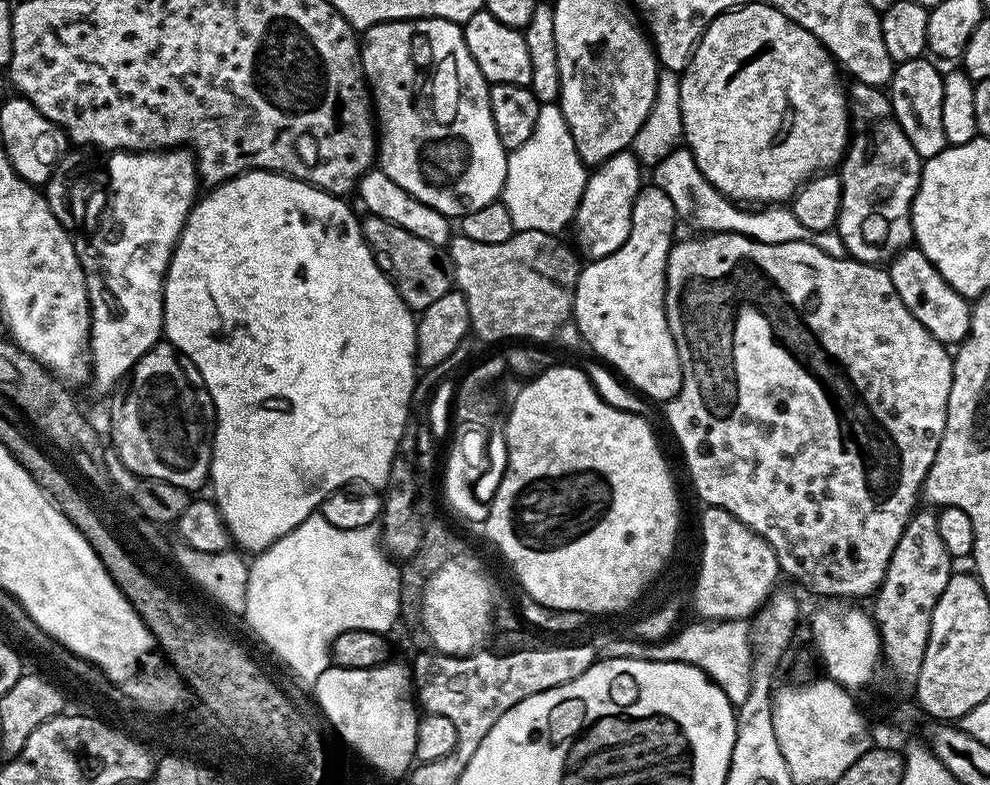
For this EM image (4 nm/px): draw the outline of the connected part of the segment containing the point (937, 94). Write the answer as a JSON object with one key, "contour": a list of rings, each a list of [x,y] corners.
{"contour":[[[928,58],[902,62],[895,65],[890,81],[892,115],[902,126],[906,138],[910,138],[910,146],[914,146],[914,150],[918,150],[922,158],[938,154],[949,145],[946,130],[942,130],[944,72],[936,69],[935,66],[937,67]]]}

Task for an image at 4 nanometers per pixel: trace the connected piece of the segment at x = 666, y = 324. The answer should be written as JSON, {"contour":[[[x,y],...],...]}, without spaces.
{"contour":[[[648,184],[641,188],[637,194],[637,198],[632,208],[631,216],[631,230],[634,234],[639,232],[648,232],[653,228],[656,233],[650,240],[637,240],[637,238],[631,238],[616,252],[610,254],[608,257],[602,257],[600,259],[593,259],[591,262],[585,263],[580,269],[580,275],[576,277],[576,283],[574,285],[574,295],[572,298],[572,311],[571,315],[574,317],[574,321],[579,326],[581,333],[584,335],[587,347],[592,347],[598,355],[604,360],[609,360],[634,387],[640,392],[645,392],[652,400],[661,400],[661,402],[667,402],[672,400],[678,394],[678,390],[682,386],[682,366],[680,365],[680,359],[678,358],[678,350],[676,349],[676,340],[672,337],[672,330],[670,327],[670,321],[666,318],[664,313],[664,271],[668,265],[668,250],[672,248],[676,243],[676,237],[674,232],[676,230],[676,223],[678,223],[676,217],[676,211],[674,210],[674,204],[670,201],[666,192],[661,187],[655,184]]]}

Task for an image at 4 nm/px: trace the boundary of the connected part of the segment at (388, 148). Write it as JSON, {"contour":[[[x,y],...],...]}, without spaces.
{"contour":[[[442,18],[375,24],[363,29],[360,61],[378,125],[379,171],[394,178],[406,194],[449,218],[497,203],[504,190],[508,152],[494,126],[488,79],[478,70],[478,62],[470,58],[463,27]]]}

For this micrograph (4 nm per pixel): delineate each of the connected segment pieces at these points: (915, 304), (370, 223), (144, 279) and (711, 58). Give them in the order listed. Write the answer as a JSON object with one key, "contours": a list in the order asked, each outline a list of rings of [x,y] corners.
{"contours":[[[[915,246],[905,248],[892,257],[887,274],[894,282],[894,290],[898,290],[898,298],[906,302],[906,310],[910,310],[910,314],[914,314],[914,318],[918,318],[918,322],[922,322],[922,326],[926,326],[926,330],[934,334],[938,343],[945,346],[959,346],[964,343],[972,317],[969,301],[948,285],[946,278],[938,274],[926,254],[922,254]]],[[[371,214],[363,217],[362,227],[364,240],[376,253],[376,261],[387,272],[389,280],[409,308],[422,310],[438,302],[442,294],[453,291],[453,273],[437,245],[418,238],[418,234],[410,234],[410,230],[402,230],[402,226],[394,226],[394,222],[386,222]]],[[[157,150],[154,152],[114,152],[108,159],[108,188],[112,191],[112,233],[103,240],[96,236],[85,248],[79,249],[80,265],[84,268],[86,278],[86,290],[88,291],[88,305],[92,311],[92,325],[88,331],[88,351],[90,353],[90,380],[96,383],[100,392],[108,392],[115,386],[116,380],[123,381],[131,373],[131,370],[143,356],[152,349],[155,344],[161,343],[164,330],[164,276],[168,272],[168,263],[180,235],[184,229],[186,218],[190,214],[192,205],[198,199],[196,184],[198,185],[198,173],[196,171],[196,157],[188,150]]],[[[746,2],[740,8],[733,8],[731,12],[724,12],[700,35],[696,43],[696,51],[692,54],[692,61],[680,76],[682,90],[682,126],[684,127],[683,143],[692,151],[694,162],[698,170],[723,195],[733,202],[748,202],[753,200],[756,206],[780,206],[791,201],[799,192],[804,181],[811,180],[817,174],[824,174],[828,168],[839,165],[846,155],[850,144],[850,100],[846,95],[846,84],[840,81],[841,69],[834,59],[833,53],[825,48],[824,43],[810,30],[798,26],[786,14],[782,14],[774,6],[766,2],[752,4]]]]}

